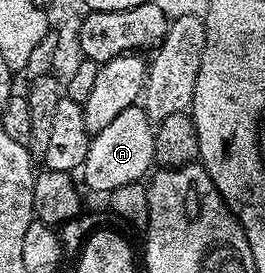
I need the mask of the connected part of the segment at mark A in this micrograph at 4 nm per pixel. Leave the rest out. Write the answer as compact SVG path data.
M138 104L123 111L103 131L90 138L87 158L81 168L86 185L103 194L113 192L127 183L141 181L154 166L154 139L156 132L145 110Z

